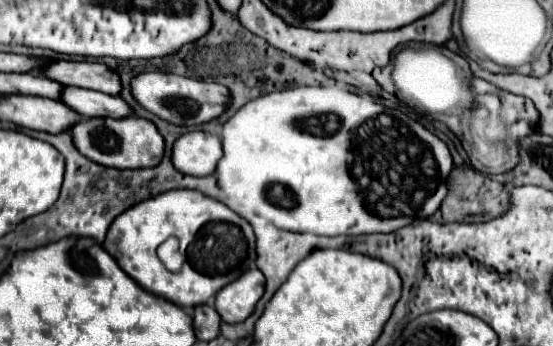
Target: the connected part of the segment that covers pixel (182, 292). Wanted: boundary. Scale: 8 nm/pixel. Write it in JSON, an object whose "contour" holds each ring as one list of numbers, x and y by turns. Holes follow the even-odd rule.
{"contour":[[187,189,167,191,121,213,107,231,103,247,143,289,181,307,207,303,219,289,241,277,247,269,255,269,257,261,251,223,221,201,207,197,201,191],[171,235,181,241,181,251,187,257,187,263,179,273,167,271,155,253,155,249]]}

